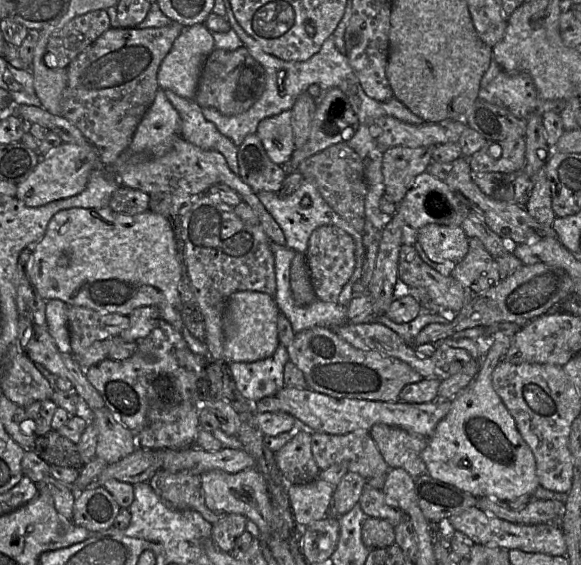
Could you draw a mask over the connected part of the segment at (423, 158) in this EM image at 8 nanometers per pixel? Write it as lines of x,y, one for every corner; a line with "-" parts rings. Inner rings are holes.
436,145
396,146
382,153
384,197
398,204
413,186
416,177
428,171

